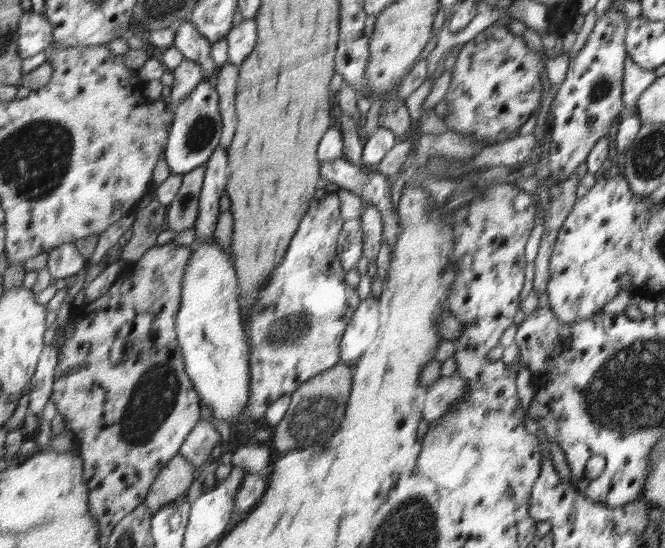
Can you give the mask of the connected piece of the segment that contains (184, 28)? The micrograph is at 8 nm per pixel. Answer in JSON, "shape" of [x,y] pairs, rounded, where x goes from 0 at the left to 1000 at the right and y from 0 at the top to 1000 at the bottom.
{"shape":[[[286,33],[274,38],[263,55],[260,84],[271,91],[280,109],[299,111],[305,119],[305,146],[319,146],[325,119],[316,100],[317,75],[298,57]]]}

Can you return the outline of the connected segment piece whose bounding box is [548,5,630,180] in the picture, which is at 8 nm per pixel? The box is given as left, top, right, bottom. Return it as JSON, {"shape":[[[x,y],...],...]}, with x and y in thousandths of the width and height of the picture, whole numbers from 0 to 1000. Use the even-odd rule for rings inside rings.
{"shape":[[[920,9],[914,22],[898,36],[875,89],[856,113],[848,148],[841,153],[838,172],[827,186],[824,204],[830,208],[830,250],[824,303],[829,325],[853,328],[877,297],[883,296],[890,270],[917,241],[926,212],[935,201],[935,128],[940,128],[938,66],[947,40]]]}

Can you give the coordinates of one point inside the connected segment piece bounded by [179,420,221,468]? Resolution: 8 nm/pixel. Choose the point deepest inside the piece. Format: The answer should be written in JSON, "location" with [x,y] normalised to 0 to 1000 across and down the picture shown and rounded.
{"location":[301,808]}

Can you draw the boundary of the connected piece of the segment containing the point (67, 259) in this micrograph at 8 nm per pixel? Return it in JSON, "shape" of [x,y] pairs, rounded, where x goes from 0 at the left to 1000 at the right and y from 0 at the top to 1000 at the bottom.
{"shape":[[[113,443],[93,445],[90,453],[83,453],[75,464],[74,493],[77,504],[84,509],[99,511],[104,504],[123,496],[131,485],[126,465]]]}

